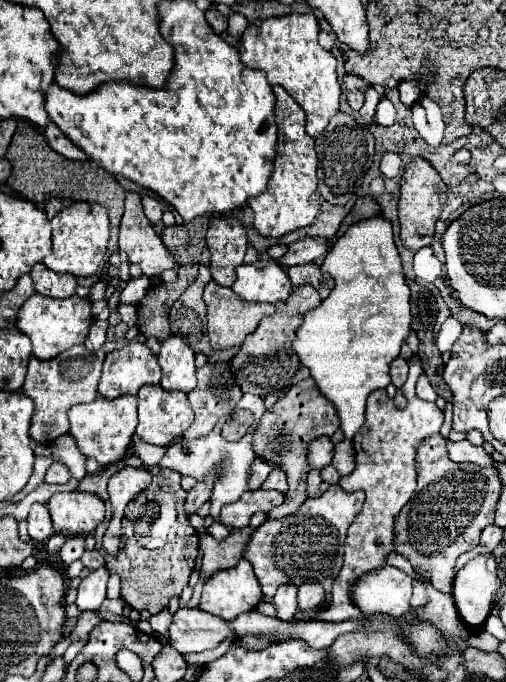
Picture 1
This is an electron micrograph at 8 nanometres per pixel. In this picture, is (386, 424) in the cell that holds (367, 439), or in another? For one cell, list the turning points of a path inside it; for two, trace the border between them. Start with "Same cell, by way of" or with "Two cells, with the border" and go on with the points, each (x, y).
Same cell, by way of (376, 433)

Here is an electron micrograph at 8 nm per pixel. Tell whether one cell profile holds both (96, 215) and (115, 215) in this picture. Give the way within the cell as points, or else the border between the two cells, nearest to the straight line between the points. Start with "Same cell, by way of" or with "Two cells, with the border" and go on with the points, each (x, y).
Two cells, with the border (74, 202), (101, 203), (107, 209), (109, 216), (109, 242), (105, 259), (95, 275), (77, 278)

